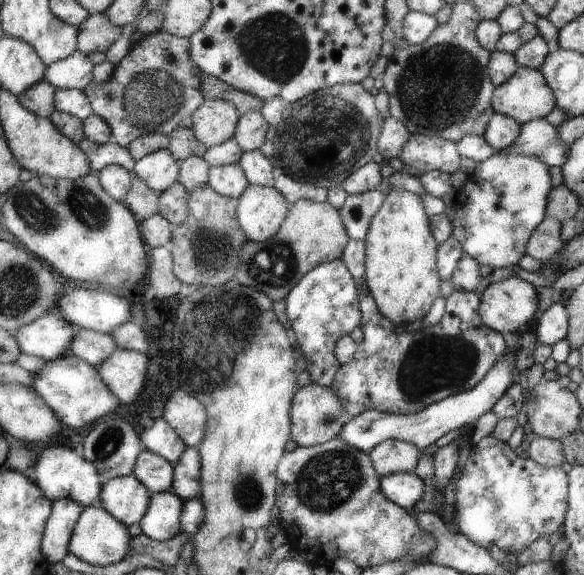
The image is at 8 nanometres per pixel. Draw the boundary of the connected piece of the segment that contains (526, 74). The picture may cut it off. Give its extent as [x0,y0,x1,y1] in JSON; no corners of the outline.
[492,67,556,125]

